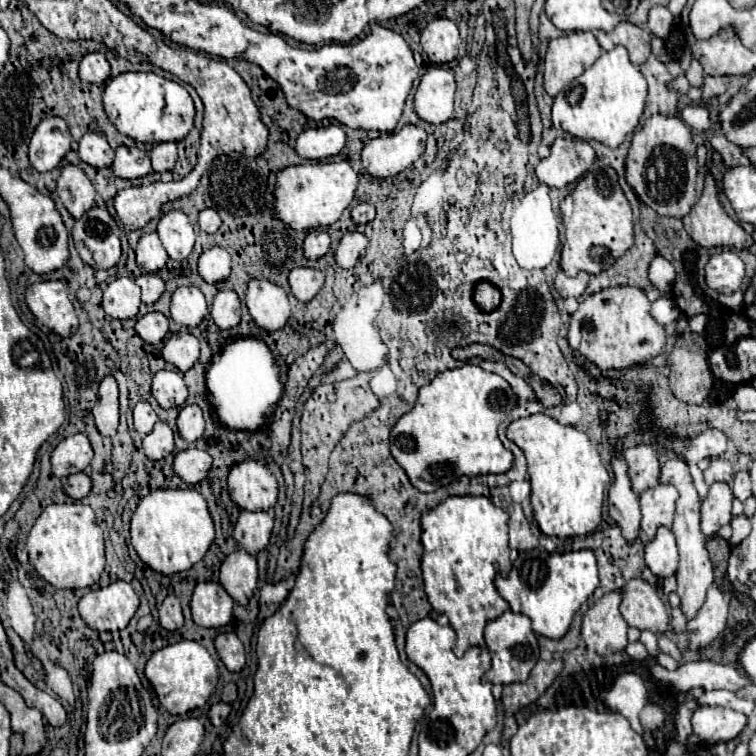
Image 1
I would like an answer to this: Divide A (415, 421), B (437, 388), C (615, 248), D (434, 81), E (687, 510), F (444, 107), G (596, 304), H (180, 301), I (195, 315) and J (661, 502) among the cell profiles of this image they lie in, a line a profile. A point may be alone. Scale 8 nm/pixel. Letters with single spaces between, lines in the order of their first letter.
A B
C
D F
E
G
H I
J

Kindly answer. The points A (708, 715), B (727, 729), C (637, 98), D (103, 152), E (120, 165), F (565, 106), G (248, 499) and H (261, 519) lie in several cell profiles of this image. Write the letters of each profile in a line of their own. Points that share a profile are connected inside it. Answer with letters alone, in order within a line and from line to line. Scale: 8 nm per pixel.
A B
C F
D
E
G
H

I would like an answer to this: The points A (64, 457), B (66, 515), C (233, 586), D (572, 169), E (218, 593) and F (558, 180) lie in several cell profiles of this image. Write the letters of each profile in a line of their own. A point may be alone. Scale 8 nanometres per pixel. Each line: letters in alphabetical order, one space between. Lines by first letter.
A
B
C
D F
E

